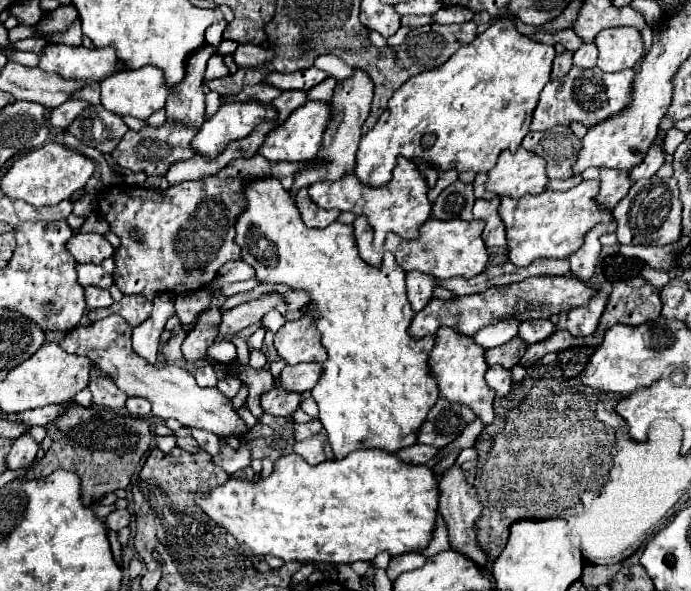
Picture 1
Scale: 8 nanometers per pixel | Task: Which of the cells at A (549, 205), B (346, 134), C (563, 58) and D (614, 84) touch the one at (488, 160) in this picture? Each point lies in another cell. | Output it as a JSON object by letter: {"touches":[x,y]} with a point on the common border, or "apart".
{"A":"apart","B":{"touches":[356,153]},"C":{"touches":[551,66]},"D":{"touches":[537,103]}}

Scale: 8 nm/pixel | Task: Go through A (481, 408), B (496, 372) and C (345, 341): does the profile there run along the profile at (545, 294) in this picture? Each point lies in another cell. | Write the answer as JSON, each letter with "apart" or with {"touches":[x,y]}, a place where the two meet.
{"A":{"touches":[452,330]},"B":"apart","C":{"touches":[413,336]}}

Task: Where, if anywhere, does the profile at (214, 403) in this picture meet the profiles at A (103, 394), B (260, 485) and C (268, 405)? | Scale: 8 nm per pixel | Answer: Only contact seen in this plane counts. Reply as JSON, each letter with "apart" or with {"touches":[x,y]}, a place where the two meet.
{"A":{"touches":[115,384]},"B":"apart","C":"apart"}

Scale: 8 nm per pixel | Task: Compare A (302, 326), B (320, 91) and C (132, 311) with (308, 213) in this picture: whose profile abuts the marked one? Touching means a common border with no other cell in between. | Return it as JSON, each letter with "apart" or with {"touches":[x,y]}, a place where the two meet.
{"A":"apart","B":"apart","C":"apart"}

